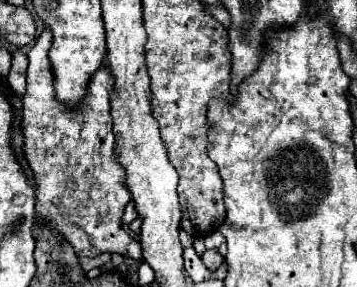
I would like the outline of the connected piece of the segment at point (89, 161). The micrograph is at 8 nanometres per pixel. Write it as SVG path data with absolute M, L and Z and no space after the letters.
M45 26L43 32L35 38L33 48L29 50L29 68L27 68L27 92L23 96L23 150L25 158L29 162L29 168L33 170L35 182L37 182L37 216L41 220L47 220L53 228L57 228L77 250L77 256L99 256L103 252L119 252L125 258L141 258L141 242L135 240L129 232L125 232L121 224L123 208L131 200L129 188L125 186L125 170L119 166L117 160L117 138L113 132L111 122L111 94L113 94L113 74L109 72L109 66L101 66L89 80L87 94L81 98L77 106L65 106L55 96L53 86L53 68L49 60L51 50L51 30Z

